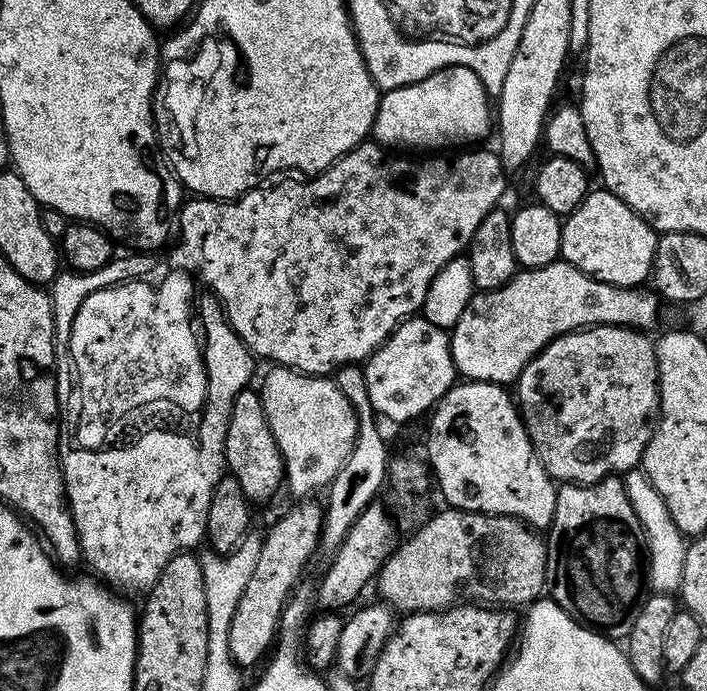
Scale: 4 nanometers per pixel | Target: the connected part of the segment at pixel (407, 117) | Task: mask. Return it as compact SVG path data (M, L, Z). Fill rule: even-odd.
M453 64L451 68L440 68L422 78L417 84L403 84L400 88L387 89L380 97L376 121L371 130L375 143L392 150L456 150L461 146L472 146L494 128L494 108L484 88L484 83L466 66Z

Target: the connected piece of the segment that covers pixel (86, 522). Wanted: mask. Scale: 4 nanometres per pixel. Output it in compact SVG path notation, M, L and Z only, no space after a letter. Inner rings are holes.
M204 294L204 324L208 324L208 352L203 357L208 375L208 397L202 429L204 444L200 444L200 448L196 448L196 444L172 444L172 436L152 436L144 440L144 444L132 448L132 452L104 452L104 456L100 456L100 444L86 446L80 440L82 414L78 409L74 414L72 433L67 439L66 451L60 458L68 508L72 511L80 539L83 563L88 563L101 581L117 589L133 588L143 593L151 588L162 574L166 562L170 562L170 558L180 552L199 549L200 540L202 544L208 530L208 511L214 486L218 486L221 476L226 472L224 443L226 426L230 426L230 410L234 410L234 398L238 398L238 394L242 394L242 390L253 383L252 375L256 372L258 360L228 325L224 307L211 294Z

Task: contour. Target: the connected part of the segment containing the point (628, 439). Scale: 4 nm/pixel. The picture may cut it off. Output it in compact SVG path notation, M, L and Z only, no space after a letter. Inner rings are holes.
M598 324L590 328L581 328L579 332L568 332L565 336L556 336L536 355L520 372L519 380L514 384L514 396L518 401L520 419L528 432L530 442L536 451L536 457L556 482L569 484L593 484L607 476L627 474L644 459L644 451L650 438L656 432L656 422L660 419L660 383L656 365L656 346L653 337L648 337L641 329L623 328L617 324Z

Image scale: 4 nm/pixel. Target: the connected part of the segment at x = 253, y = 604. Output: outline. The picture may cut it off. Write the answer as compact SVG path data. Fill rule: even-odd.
M304 498L269 530L261 542L261 553L258 554L257 566L254 567L253 577L246 582L242 596L238 598L237 609L234 610L229 630L229 653L235 665L241 669L252 668L261 663L260 658L269 653L278 635L280 616L284 613L284 604L292 595L297 584L301 583L304 571L312 560L312 555L320 548L320 531L324 529L324 508L315 504L315 499Z

